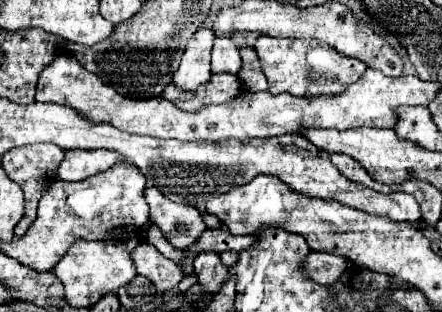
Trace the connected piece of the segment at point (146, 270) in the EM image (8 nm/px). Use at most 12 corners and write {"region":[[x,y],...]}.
{"region":[[141,243],[131,259],[159,291],[183,279],[177,263]]}

